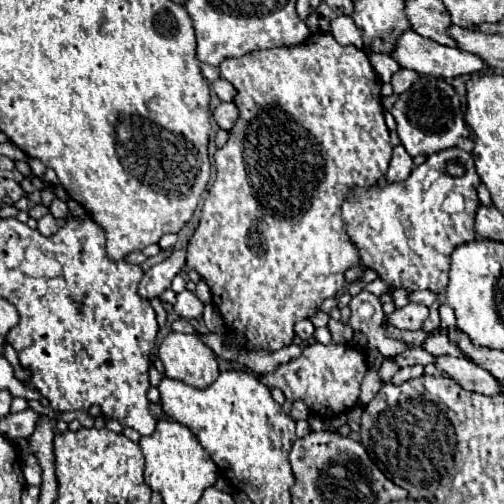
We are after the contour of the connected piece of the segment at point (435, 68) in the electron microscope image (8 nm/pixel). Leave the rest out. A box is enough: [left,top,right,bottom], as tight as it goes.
[390,30,486,78]

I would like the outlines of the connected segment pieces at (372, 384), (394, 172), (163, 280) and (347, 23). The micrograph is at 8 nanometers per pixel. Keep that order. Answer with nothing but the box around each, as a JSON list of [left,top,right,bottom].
[[358,370,382,406],[386,144,414,182],[138,250,186,300],[330,16,362,48]]

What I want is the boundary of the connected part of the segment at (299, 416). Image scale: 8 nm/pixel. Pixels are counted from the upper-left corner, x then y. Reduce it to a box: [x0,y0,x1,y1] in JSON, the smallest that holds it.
[290,400,310,421]

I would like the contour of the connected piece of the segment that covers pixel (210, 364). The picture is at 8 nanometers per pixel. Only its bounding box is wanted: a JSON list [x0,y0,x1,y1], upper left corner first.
[158,332,218,388]

